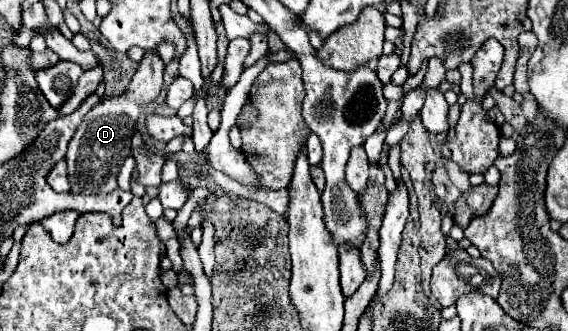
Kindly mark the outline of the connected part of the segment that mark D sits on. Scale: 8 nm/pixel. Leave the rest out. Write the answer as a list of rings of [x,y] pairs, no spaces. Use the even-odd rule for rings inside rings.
[[[148,50],[132,76],[128,92],[124,96],[108,98],[96,104],[78,126],[76,136],[68,144],[66,164],[68,164],[68,180],[72,184],[72,194],[108,194],[116,190],[116,174],[122,162],[130,156],[132,136],[136,132],[136,120],[140,116],[140,108],[158,98],[162,88],[164,62],[156,50]]]

